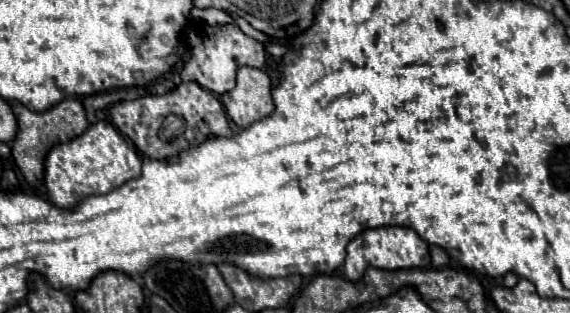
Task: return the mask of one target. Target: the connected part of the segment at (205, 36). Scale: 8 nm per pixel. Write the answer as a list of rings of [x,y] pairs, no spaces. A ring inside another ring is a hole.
[[[191,21],[185,37],[191,47],[191,61],[185,63],[181,71],[183,81],[197,81],[201,87],[223,95],[235,87],[235,73],[241,65],[263,65],[265,63],[265,45],[253,37],[247,37],[237,25],[211,27],[201,21]]]

